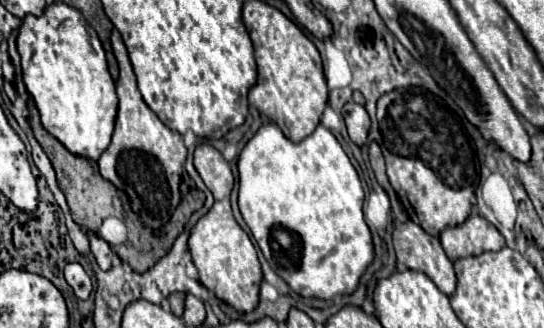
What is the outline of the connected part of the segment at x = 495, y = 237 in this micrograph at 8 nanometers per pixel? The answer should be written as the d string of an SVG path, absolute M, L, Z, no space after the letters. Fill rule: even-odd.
M472 212L464 224L448 226L440 234L440 242L450 260L478 256L480 252L496 252L504 248L504 236L478 212Z

